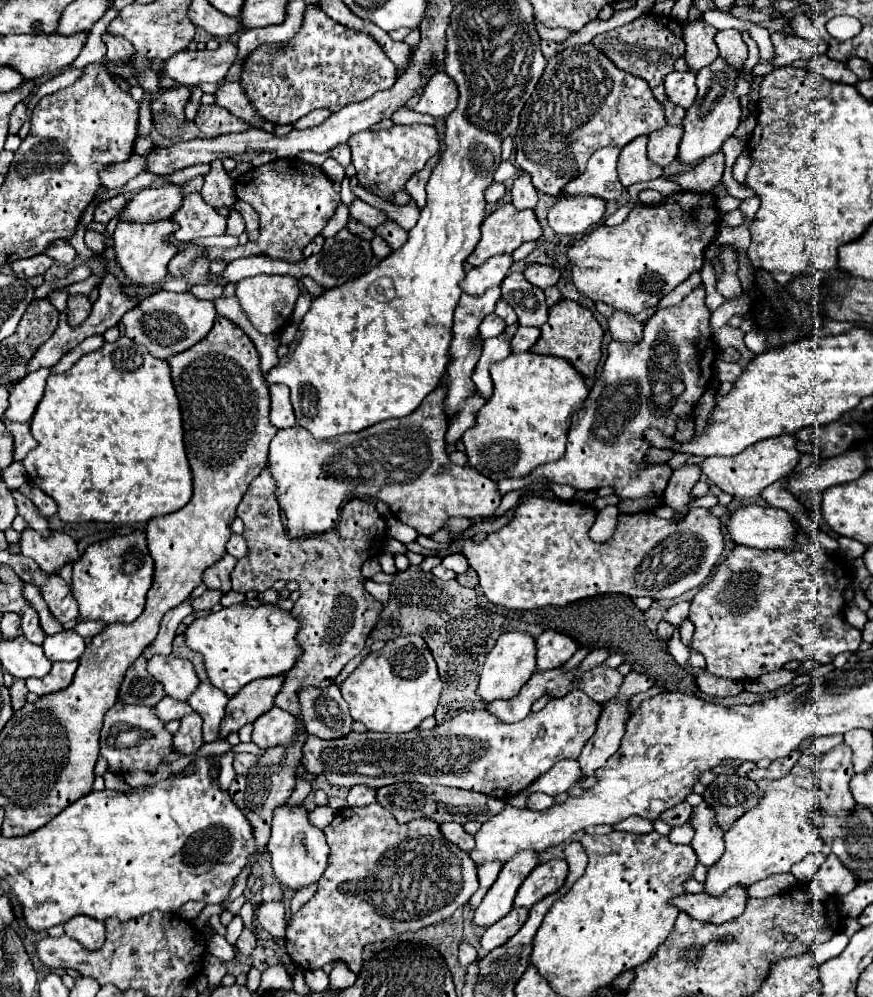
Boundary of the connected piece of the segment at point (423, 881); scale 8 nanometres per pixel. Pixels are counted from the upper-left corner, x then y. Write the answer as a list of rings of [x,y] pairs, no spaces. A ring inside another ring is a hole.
[[[374,802],[364,808],[338,810],[324,834],[330,844],[330,862],[318,880],[318,892],[292,914],[286,926],[286,952],[300,970],[342,960],[356,974],[362,964],[362,948],[368,942],[382,942],[406,930],[436,924],[452,916],[478,890],[476,862],[448,842],[434,820],[420,818],[400,824]]]

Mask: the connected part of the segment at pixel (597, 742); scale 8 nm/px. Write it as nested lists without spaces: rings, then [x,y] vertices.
[[[608,700],[602,708],[598,728],[584,746],[578,762],[584,776],[592,776],[618,750],[630,718],[628,700]]]

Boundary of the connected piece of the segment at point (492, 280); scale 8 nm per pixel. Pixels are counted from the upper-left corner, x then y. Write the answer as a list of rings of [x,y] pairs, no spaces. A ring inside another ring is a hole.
[[[504,254],[504,256],[490,256],[488,262],[484,262],[482,266],[472,268],[466,278],[462,280],[462,290],[474,296],[480,296],[482,292],[486,292],[486,288],[499,286],[506,278],[506,274],[510,272],[513,264],[512,254]]]

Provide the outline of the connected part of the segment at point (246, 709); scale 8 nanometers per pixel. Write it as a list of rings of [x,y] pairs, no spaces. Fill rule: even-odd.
[[[272,676],[268,680],[254,680],[244,686],[226,706],[226,716],[220,724],[218,740],[226,740],[228,734],[238,732],[244,724],[254,722],[258,716],[274,706],[276,692],[280,692],[282,676]]]

